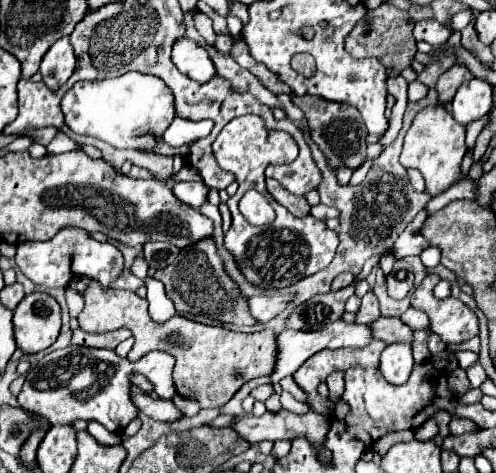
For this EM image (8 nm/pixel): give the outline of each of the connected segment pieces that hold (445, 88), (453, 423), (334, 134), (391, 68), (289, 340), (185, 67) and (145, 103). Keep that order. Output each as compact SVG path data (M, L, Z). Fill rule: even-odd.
M453 65L451 69L447 69L439 77L439 81L435 85L435 89L437 89L437 103L439 105L447 105L453 99L457 87L463 85L465 81L469 81L471 77L473 75L471 75L471 71L465 65Z
M452 417L449 423L450 433L453 435L461 435L466 432L472 432L477 428L477 425L465 418Z
M311 95L305 97L291 97L293 105L297 105L307 121L309 121L309 135L313 143L321 149L321 153L327 159L327 165L337 171L341 165L349 169L357 169L365 163L367 159L367 127L359 115L359 111L351 105L345 103L333 103L333 101L323 101L323 99L313 99Z
M383 3L379 9L375 11L367 11L365 19L361 19L361 23L357 23L355 31L351 31L351 35L345 41L345 49L349 51L349 55L353 57L377 57L385 63L389 77L397 77L401 73L401 69L409 67L413 55L417 53L415 47L415 39L413 39L413 27L415 21L409 17L407 11L397 9L391 3Z
M337 319L329 325L325 325L323 329L317 331L295 331L295 329L285 329L277 335L277 347L279 347L279 359L276 361L275 369L270 375L272 384L278 383L283 377L293 375L311 355L315 355L317 351L323 349L343 349L343 347L355 347L361 349L365 345L369 345L373 341L373 337L369 335L369 327L367 325L359 325L359 323L345 323L343 319Z
M181 37L173 43L171 61L175 63L175 67L181 73L185 73L187 77L191 77L199 83L205 83L215 75L215 67L213 67L213 61L209 59L207 51L189 37Z
M129 71L117 79L77 81L61 99L65 125L77 135L103 139L119 149L151 149L161 141L163 131L175 119L173 95L165 83L153 75Z

